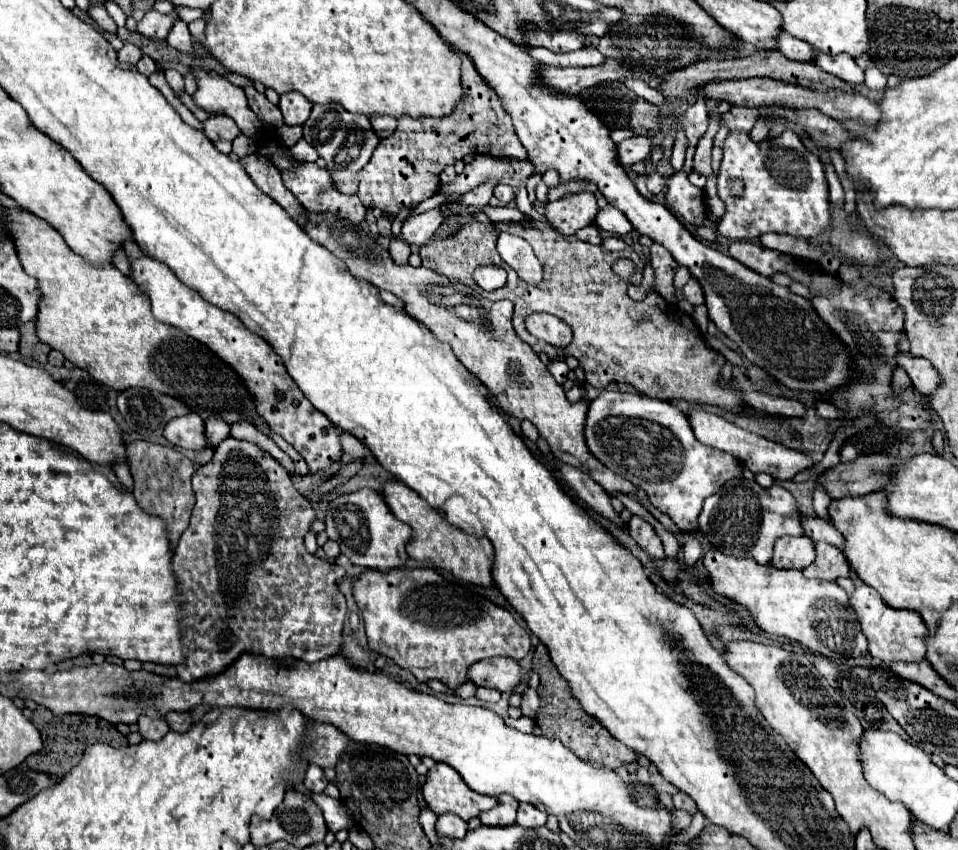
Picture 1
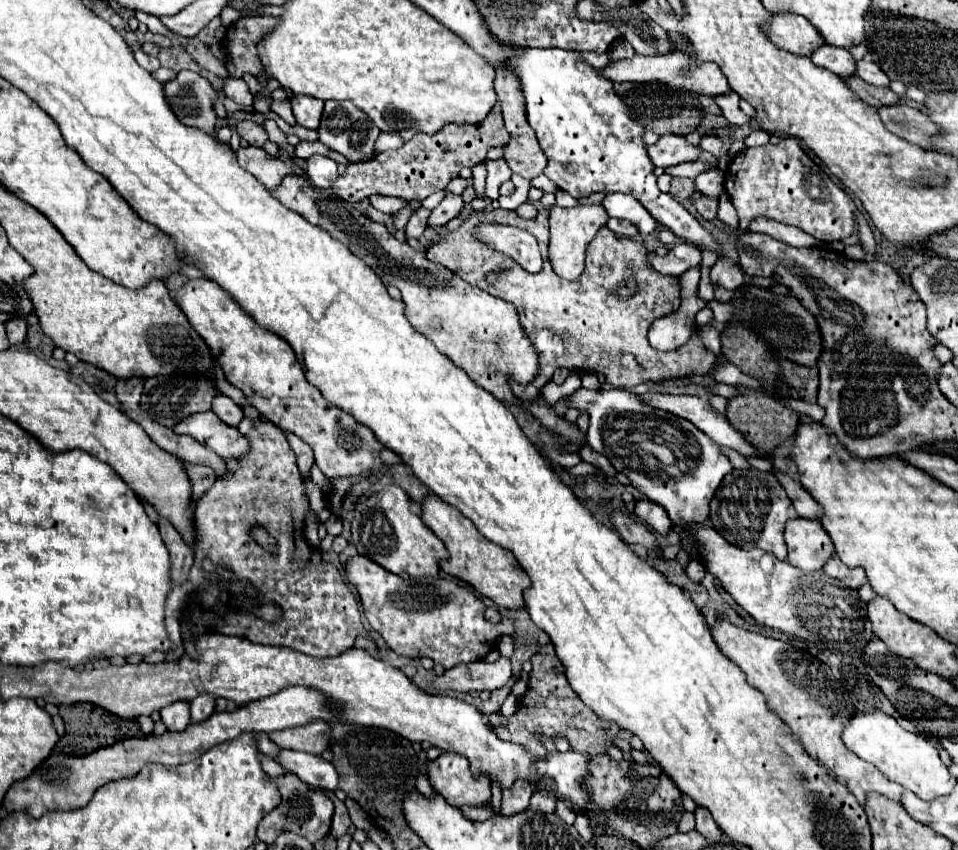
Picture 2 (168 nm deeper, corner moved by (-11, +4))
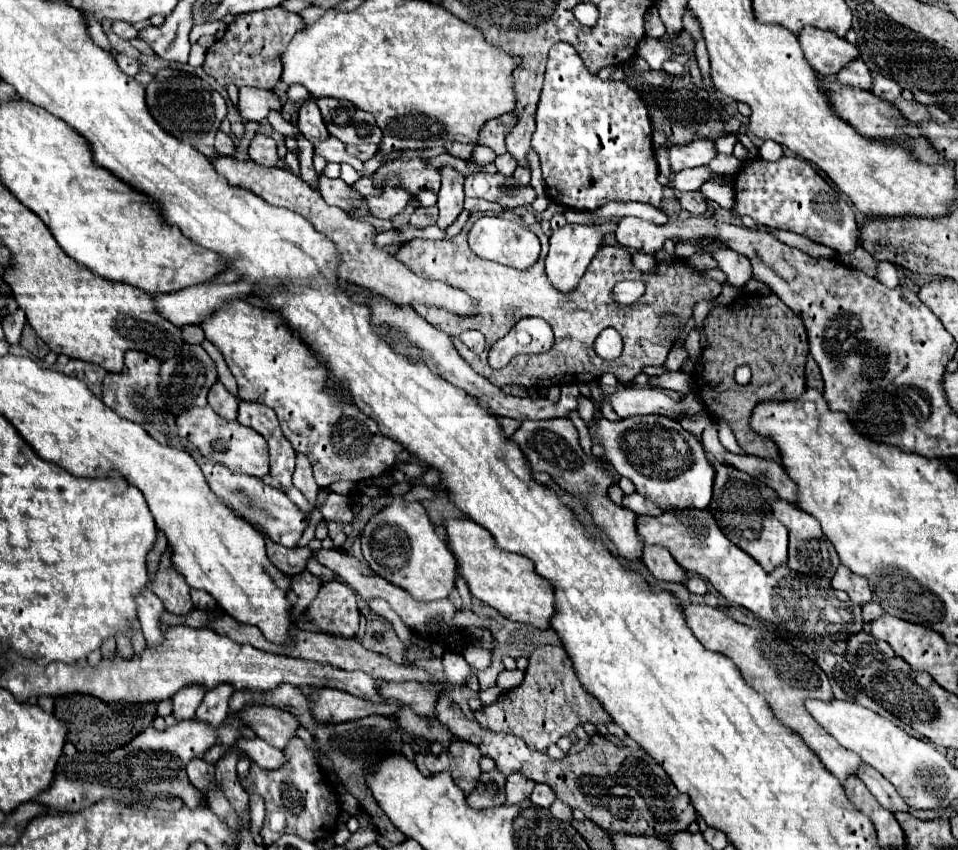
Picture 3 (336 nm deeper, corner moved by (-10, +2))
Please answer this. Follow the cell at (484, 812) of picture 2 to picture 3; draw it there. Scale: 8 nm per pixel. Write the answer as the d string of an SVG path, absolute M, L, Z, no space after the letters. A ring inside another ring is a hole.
M497 769L481 773L475 791L467 797L467 805L475 811L499 807L503 805L503 789L505 789L505 777Z

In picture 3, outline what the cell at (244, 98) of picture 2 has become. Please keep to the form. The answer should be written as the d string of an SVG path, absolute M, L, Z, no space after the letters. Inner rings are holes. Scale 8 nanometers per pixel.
M241 87L239 89L239 113L247 121L261 121L271 109L281 111L281 101L273 91Z

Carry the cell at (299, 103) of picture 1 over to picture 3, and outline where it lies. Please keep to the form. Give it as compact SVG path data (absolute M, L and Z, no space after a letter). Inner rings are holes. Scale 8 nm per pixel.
M309 99L301 105L297 125L299 125L299 131L305 135L305 139L309 139L311 143L317 143L317 141L323 141L329 137L315 99Z

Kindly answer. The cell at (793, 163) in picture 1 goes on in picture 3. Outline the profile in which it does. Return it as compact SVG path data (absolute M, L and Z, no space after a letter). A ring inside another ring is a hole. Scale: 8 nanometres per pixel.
M783 155L779 161L755 157L739 169L733 185L735 205L731 211L737 219L749 215L761 225L793 231L797 235L809 237L815 243L831 247L837 253L847 253L857 247L859 229L851 205L841 195L837 195L837 191L827 181L823 181L823 177L801 157Z

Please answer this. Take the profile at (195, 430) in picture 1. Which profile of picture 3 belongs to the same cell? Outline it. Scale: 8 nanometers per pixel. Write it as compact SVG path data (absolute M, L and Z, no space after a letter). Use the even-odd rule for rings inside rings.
M209 405L183 411L177 417L177 433L179 437L189 439L211 461L223 463L229 469L235 469L237 473L243 473L243 475L251 475L251 477L267 475L269 453L267 453L265 439L257 431L243 427L237 421L227 421L219 417Z

